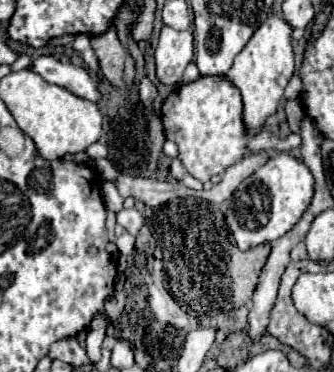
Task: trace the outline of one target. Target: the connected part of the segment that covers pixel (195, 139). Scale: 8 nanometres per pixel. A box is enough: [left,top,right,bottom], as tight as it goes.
[161,76,249,182]

